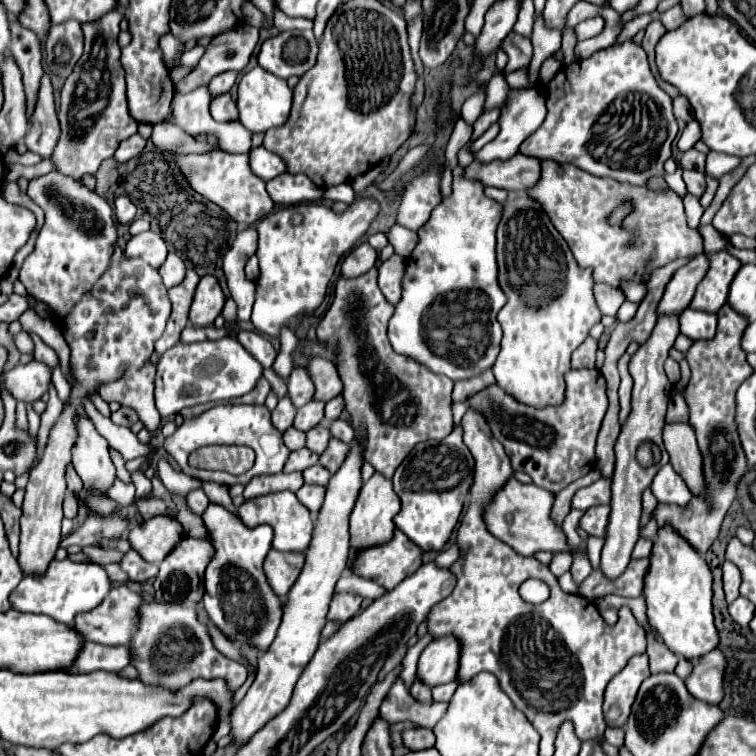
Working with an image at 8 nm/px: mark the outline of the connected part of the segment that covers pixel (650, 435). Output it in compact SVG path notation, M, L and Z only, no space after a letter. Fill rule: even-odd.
M678 316L674 320L658 320L652 336L646 340L646 344L640 346L640 350L632 356L630 362L630 374L634 378L634 390L632 390L632 412L628 414L622 432L616 440L616 468L612 476L612 502L610 502L610 522L606 532L606 542L602 548L602 564L600 570L608 580L616 580L622 576L626 566L630 564L630 554L640 538L640 516L642 516L642 492L652 484L656 472L668 462L668 452L662 444L662 428L664 428L664 416L666 416L666 402L668 392L672 384L668 382L664 374L664 360L668 358L668 352L680 334L678 330ZM642 442L652 442L660 446L662 460L650 468L644 468L636 460L638 446Z

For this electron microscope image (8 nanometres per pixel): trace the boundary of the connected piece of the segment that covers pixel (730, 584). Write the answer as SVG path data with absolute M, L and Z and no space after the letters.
M724 562L722 566L724 572L724 594L726 594L726 602L734 602L738 598L738 588L740 588L740 570L732 564L732 562Z

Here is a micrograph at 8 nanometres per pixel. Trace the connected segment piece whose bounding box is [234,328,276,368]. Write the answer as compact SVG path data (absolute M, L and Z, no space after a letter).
M240 328L234 332L234 336L264 368L272 366L272 362L276 358L276 350L266 336L258 334L258 332L246 332L246 330L240 330Z

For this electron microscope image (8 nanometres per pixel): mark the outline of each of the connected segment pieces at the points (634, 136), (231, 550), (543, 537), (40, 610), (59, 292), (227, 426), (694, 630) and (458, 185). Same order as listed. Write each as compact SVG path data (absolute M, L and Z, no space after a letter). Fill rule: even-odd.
M632 38L606 50L598 50L586 60L576 60L570 66L564 66L546 84L546 108L548 116L544 124L522 142L522 154L540 160L550 158L560 164L574 164L594 176L630 182L634 186L644 186L648 176L664 174L664 160L670 158L670 146L678 134L678 124L672 114L672 98L658 86L642 44ZM630 92L632 104L612 104L624 100Z
M208 504L202 514L214 556L204 572L204 610L208 618L232 640L250 640L262 652L272 644L282 618L280 598L268 586L262 562L272 544L272 528L248 528L240 516L220 504Z
M512 476L490 498L490 504L486 504L482 516L484 516L484 522L490 528L490 532L496 538L502 538L506 544L510 544L522 556L532 556L538 550L550 550L554 554L556 552L570 552L562 528L550 520L552 502L554 502L552 492L538 488L538 486L526 486Z
M52 560L46 574L38 580L34 576L24 576L18 588L14 590L14 596L10 596L10 602L16 610L32 612L32 614L46 614L62 624L74 624L76 614L90 612L110 592L112 582L106 574L106 570L92 562L72 562L72 560Z
M62 172L32 178L28 182L28 196L44 210L44 226L32 254L20 268L20 282L30 296L50 308L52 320L64 324L70 310L106 272L118 240L118 222L112 206L102 196L90 190L82 180Z
M238 404L238 406L214 406L208 412L194 416L190 420L184 420L180 428L176 428L176 432L166 438L164 442L166 452L180 464L182 472L198 478L198 480L214 480L226 486L234 486L234 484L248 484L254 476L260 474L278 474L284 470L284 464L290 456L290 450L284 446L282 440L282 432L278 432L270 420L270 410L266 406L258 406L258 404ZM210 444L244 444L250 446L256 452L256 462L254 466L240 474L240 476L232 476L228 472L210 472L210 470L200 470L200 468L190 468L188 464L188 456L190 452L202 448L202 446L210 446Z
M672 524L658 528L654 538L650 566L646 570L644 598L650 624L674 654L694 662L718 644L712 616L712 572L702 554L698 554L696 548L672 528Z
M454 168L452 194L444 196L434 208L430 220L418 230L420 242L406 262L402 280L402 300L390 318L388 338L398 354L412 356L426 364L434 374L444 374L450 380L468 380L492 368L502 340L502 328L496 320L498 310L506 304L506 296L498 286L496 268L496 228L502 220L502 204L484 196L484 188L462 178L462 168Z

